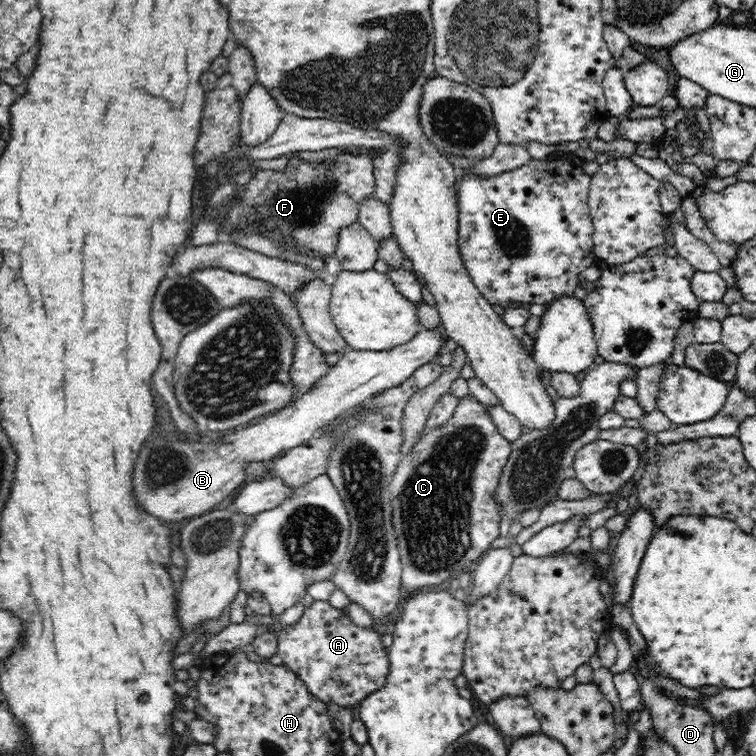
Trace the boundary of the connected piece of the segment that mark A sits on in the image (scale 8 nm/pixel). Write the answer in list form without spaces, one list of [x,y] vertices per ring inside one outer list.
[[[314,600],[298,620],[274,632],[278,654],[323,703],[352,709],[386,684],[390,661],[382,636],[372,626],[358,626],[346,609],[334,608],[329,600]]]

